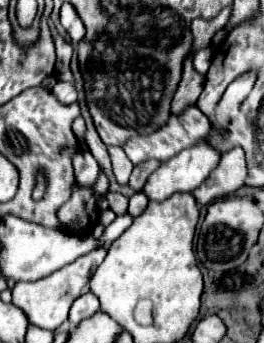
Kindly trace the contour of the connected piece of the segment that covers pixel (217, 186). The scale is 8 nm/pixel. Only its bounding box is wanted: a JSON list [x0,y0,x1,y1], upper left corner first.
[195,148,247,206]

